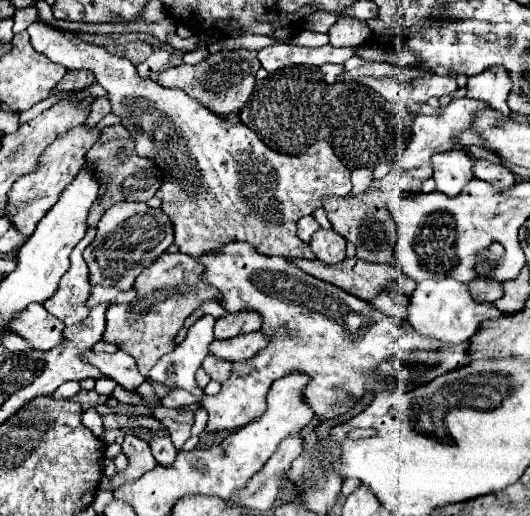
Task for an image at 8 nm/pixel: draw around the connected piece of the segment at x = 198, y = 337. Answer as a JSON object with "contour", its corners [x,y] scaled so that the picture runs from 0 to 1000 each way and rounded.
{"contour":[[[389,610],[374,618],[358,638],[355,653],[332,669],[332,676],[298,696],[298,703],[283,715],[279,738],[306,742],[321,754],[351,754],[366,766],[381,766],[370,750],[366,723],[374,719],[385,688],[392,688],[392,669],[404,661],[400,638],[408,618]]]}

